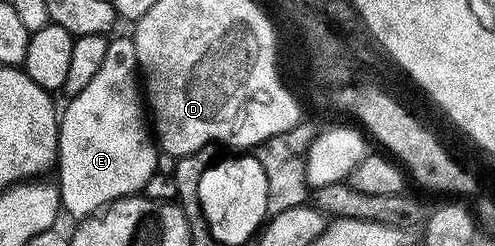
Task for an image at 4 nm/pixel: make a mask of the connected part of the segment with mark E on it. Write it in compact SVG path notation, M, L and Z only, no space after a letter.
M114 36L107 47L103 67L99 67L95 79L79 91L79 95L68 98L69 106L59 117L59 140L57 142L57 164L55 174L61 190L61 207L66 214L84 219L110 206L122 197L132 197L144 190L147 179L158 172L159 149L154 134L147 124L147 109L143 104L143 89L139 84L139 70L135 43L132 36Z

